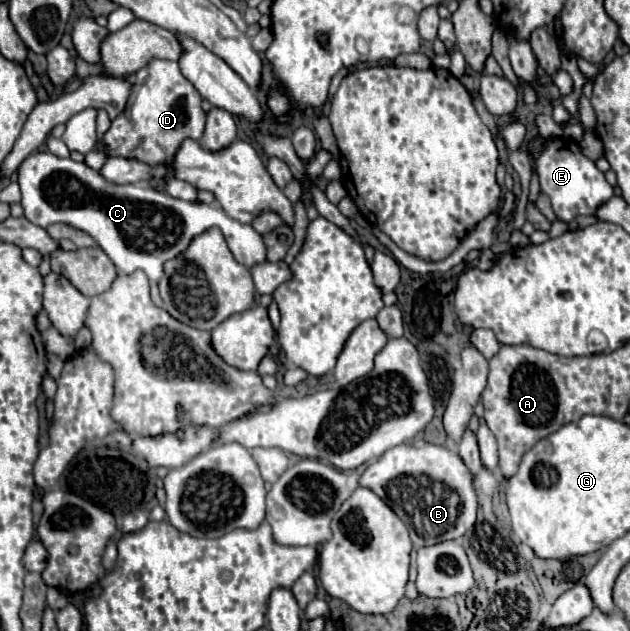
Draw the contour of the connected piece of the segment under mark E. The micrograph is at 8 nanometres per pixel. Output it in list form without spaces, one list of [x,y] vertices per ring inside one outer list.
[[[550,139],[544,143],[544,151],[538,157],[538,177],[540,189],[550,197],[556,217],[566,223],[578,215],[594,215],[596,209],[614,195],[604,173],[598,171],[594,161],[582,155],[578,143],[572,139]]]

